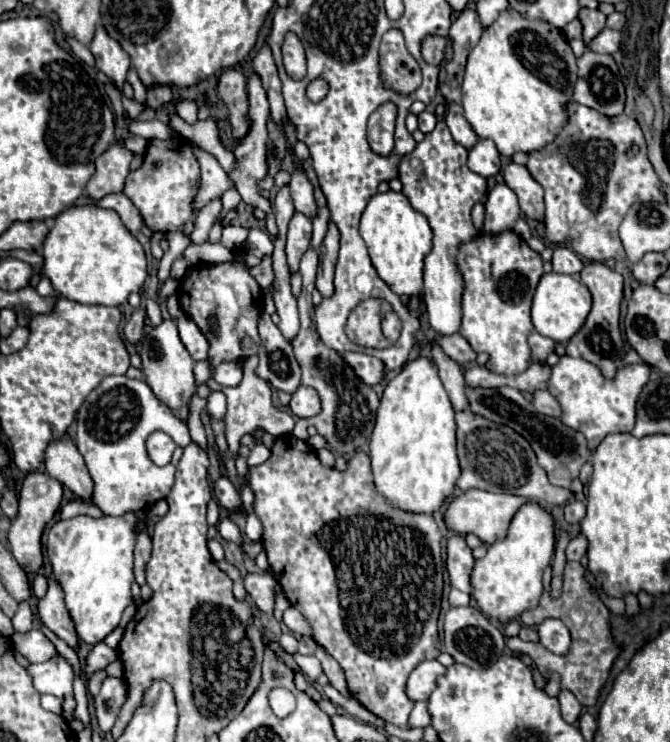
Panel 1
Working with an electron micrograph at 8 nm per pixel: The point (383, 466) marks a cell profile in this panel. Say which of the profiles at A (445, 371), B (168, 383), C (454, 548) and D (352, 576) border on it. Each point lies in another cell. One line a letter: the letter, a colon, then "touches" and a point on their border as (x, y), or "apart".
A: touches (442, 383)
B: apart
C: apart
D: touches (385, 497)

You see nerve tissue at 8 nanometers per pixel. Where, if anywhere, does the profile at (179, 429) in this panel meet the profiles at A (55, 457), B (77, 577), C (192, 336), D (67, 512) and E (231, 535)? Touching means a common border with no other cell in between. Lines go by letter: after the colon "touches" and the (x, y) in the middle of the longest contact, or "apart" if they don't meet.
A: touches (86, 466)
B: touches (126, 512)
C: apart
D: touches (98, 507)
E: apart

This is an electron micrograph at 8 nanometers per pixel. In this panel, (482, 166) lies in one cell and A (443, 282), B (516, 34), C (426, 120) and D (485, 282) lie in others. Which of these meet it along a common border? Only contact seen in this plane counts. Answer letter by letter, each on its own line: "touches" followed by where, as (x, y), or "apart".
A: touches (471, 169)
B: touches (495, 145)
C: apart
D: apart

